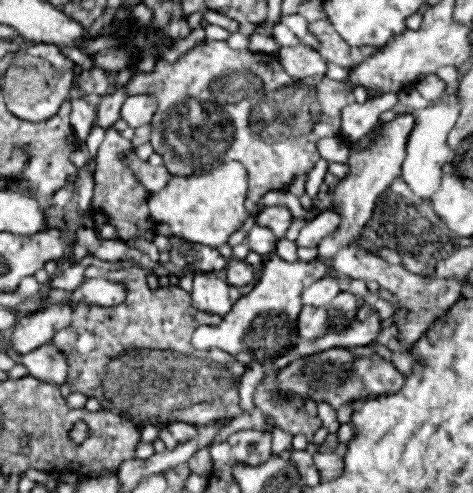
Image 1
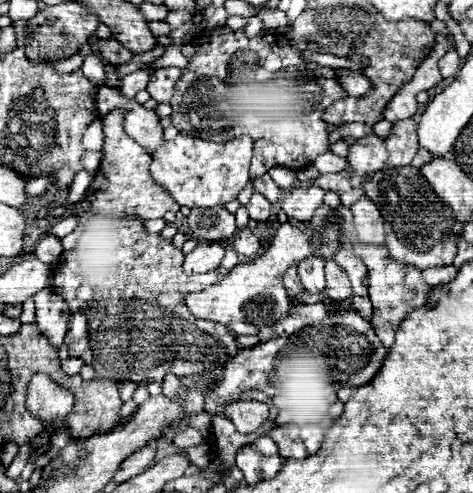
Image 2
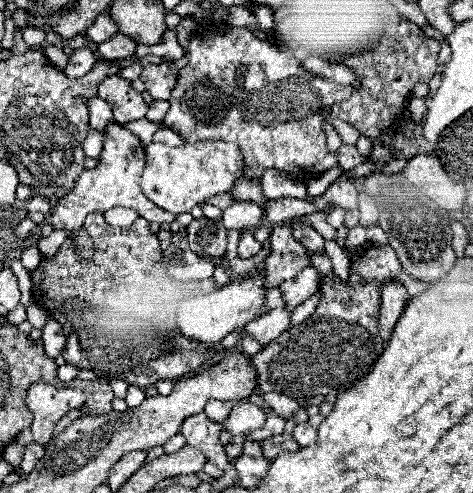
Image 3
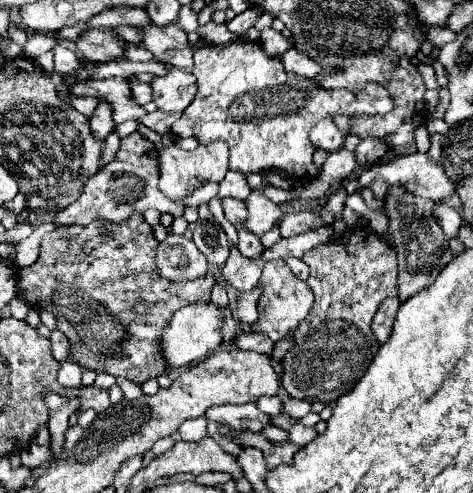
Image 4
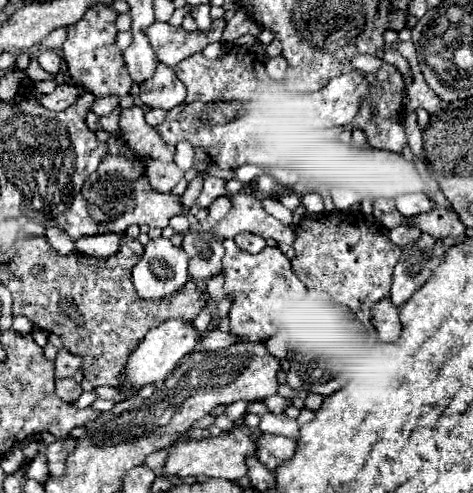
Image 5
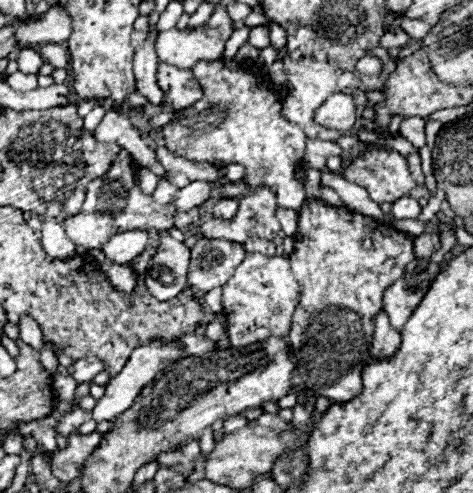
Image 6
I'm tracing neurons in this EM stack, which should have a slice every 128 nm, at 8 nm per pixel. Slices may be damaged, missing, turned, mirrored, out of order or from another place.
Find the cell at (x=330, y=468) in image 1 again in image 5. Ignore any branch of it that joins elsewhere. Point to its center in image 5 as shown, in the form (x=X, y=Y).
(x=271, y=424)

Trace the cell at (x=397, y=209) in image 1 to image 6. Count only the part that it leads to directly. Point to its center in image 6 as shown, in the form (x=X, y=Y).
(x=401, y=299)

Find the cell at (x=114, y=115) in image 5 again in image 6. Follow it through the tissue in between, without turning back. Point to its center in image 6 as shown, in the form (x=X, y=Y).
(x=116, y=127)

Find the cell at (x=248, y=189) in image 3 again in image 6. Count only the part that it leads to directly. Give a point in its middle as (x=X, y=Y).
(x=193, y=197)

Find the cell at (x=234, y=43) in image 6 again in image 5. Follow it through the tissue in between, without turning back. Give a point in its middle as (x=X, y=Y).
(x=243, y=22)

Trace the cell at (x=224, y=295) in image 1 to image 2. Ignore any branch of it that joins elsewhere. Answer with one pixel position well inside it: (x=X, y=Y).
(x=206, y=256)

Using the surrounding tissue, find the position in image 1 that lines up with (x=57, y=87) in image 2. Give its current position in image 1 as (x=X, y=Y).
(x=44, y=126)

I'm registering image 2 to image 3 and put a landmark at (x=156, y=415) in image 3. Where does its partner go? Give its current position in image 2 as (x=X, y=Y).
(x=159, y=412)

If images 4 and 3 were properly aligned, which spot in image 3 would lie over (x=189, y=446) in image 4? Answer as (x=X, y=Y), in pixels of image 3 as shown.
(x=191, y=447)

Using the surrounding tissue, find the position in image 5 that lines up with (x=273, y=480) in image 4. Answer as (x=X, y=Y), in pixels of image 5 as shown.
(x=267, y=473)

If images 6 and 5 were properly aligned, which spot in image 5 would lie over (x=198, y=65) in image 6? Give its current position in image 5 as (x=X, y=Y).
(x=187, y=65)

